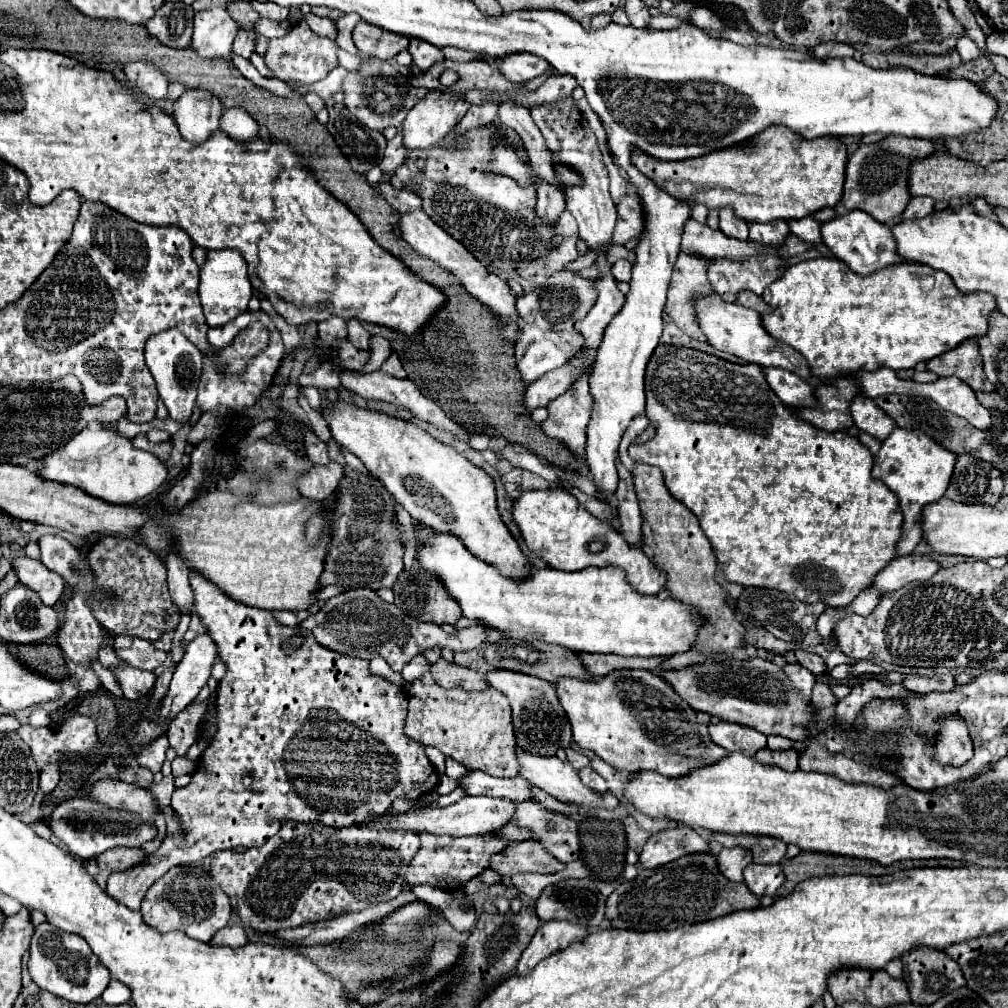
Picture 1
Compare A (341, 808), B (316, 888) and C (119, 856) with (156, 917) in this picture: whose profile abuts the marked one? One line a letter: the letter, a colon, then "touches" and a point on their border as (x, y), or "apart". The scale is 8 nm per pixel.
A: touches (160, 877)
B: touches (221, 889)
C: apart

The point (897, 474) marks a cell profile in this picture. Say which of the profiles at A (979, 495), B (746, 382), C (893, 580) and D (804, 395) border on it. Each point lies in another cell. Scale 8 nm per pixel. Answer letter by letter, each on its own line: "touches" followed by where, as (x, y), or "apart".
A: touches (950, 477)
B: touches (897, 499)
C: touches (903, 555)
D: apart

